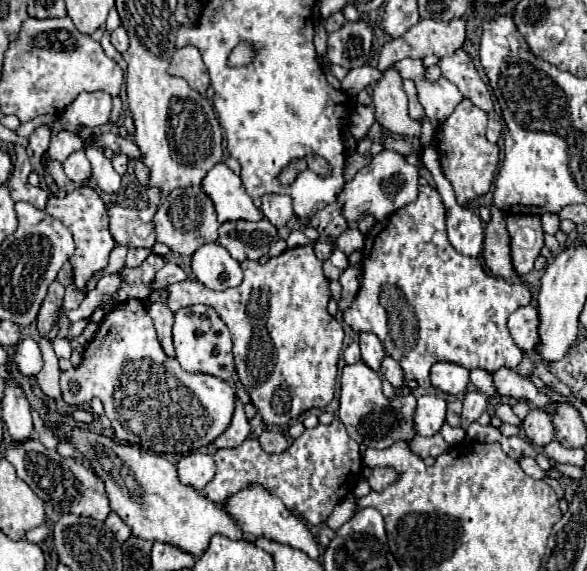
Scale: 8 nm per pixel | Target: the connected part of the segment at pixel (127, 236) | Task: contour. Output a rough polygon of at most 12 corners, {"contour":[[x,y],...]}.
{"contour":[[160,194],[144,210],[108,206],[110,234],[118,244],[152,248],[152,216]]}

